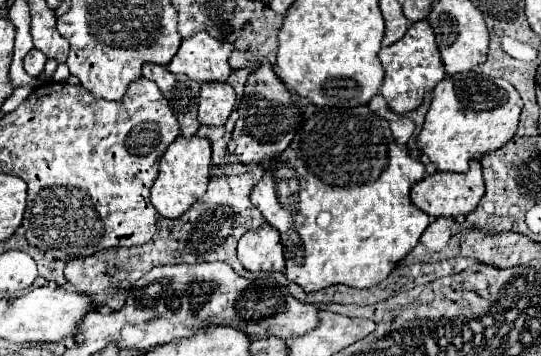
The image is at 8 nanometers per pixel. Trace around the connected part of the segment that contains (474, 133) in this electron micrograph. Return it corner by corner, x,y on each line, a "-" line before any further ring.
463,72
441,80
433,90
417,146
429,160
445,172
467,172
469,160
481,160
483,154
501,148
513,138
523,100
503,78
491,78
479,72

